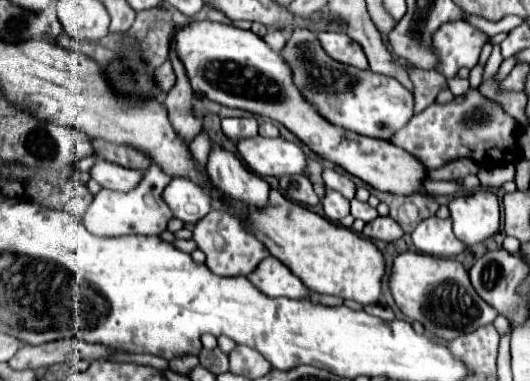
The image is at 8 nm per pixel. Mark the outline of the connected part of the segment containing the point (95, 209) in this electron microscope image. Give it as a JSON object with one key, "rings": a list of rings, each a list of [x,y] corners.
{"rings":[[[152,164],[148,170],[142,172],[142,182],[130,192],[116,192],[116,190],[100,190],[94,196],[94,202],[88,206],[84,214],[86,230],[94,236],[124,236],[124,234],[160,234],[166,230],[168,220],[172,218],[170,208],[162,202],[160,194],[172,180],[158,164]]]}

